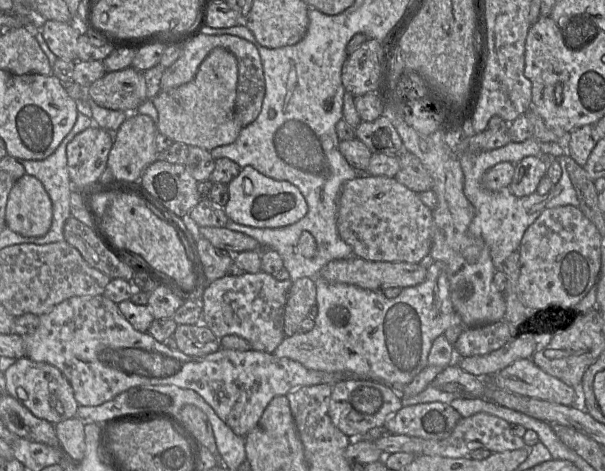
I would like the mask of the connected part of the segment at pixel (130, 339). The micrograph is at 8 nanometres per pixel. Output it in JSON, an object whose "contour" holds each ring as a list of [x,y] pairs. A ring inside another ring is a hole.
{"contour":[[[104,295],[96,296],[74,296],[70,297],[61,303],[55,305],[48,312],[40,316],[40,324],[37,329],[31,333],[22,335],[24,338],[24,344],[26,348],[26,356],[37,362],[45,362],[57,367],[67,378],[72,386],[74,397],[79,405],[81,406],[97,406],[104,402],[113,399],[115,396],[121,392],[140,385],[175,385],[180,388],[191,389],[197,392],[216,412],[219,418],[229,426],[233,432],[239,436],[245,438],[245,436],[258,424],[265,408],[270,403],[270,401],[276,396],[286,396],[291,390],[302,386],[311,386],[317,384],[330,384],[349,377],[338,373],[329,373],[318,370],[311,370],[304,367],[299,362],[291,360],[289,358],[279,358],[274,353],[267,353],[257,350],[247,350],[238,351],[232,349],[220,348],[214,353],[205,356],[189,356],[181,352],[179,349],[172,350],[163,343],[158,342],[154,337],[152,337],[148,332],[137,331],[131,323],[125,319],[125,317],[120,313],[119,308],[115,302],[110,300]]]}

